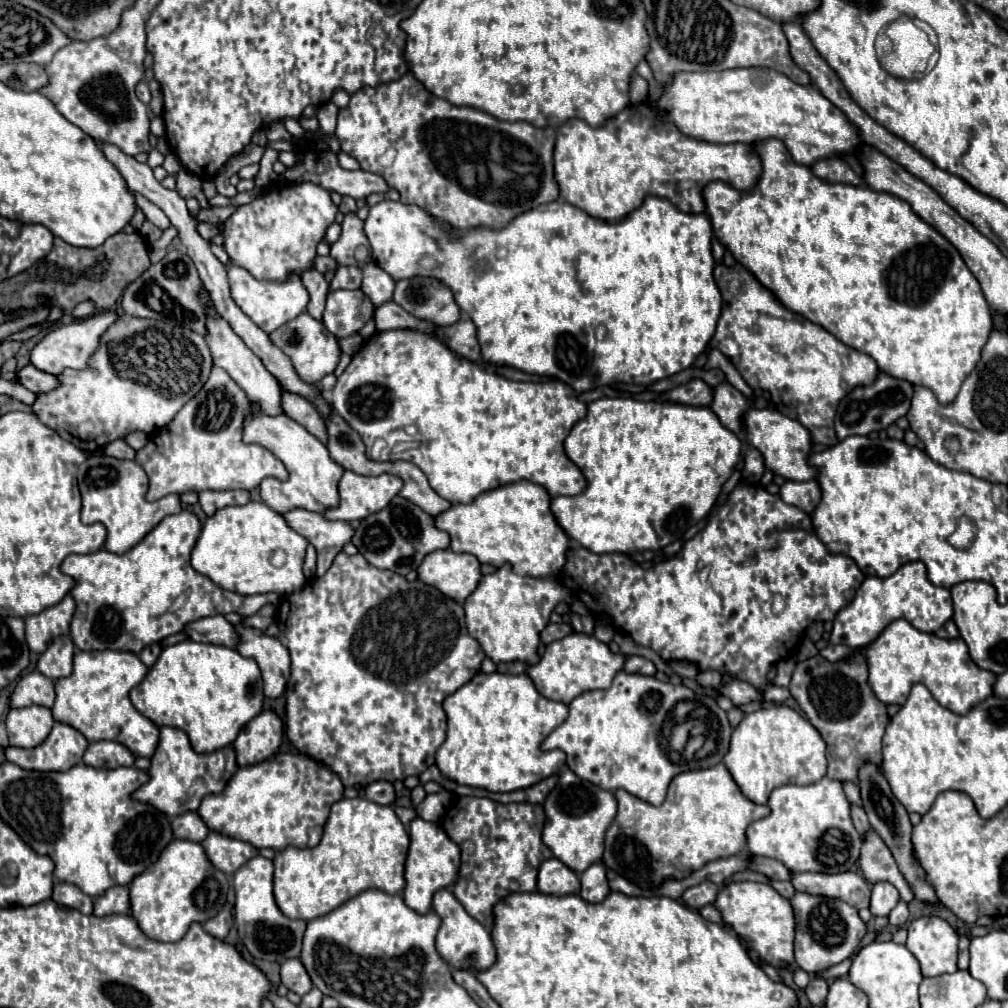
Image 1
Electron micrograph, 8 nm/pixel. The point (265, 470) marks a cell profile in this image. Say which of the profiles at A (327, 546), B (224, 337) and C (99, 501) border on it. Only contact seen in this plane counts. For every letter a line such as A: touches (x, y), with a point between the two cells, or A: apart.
A: apart
B: touches (233, 380)
C: touches (147, 485)

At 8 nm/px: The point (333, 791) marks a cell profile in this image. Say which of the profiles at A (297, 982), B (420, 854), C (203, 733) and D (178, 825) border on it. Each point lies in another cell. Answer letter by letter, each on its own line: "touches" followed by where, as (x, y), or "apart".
A: apart
B: apart
C: apart
D: touches (203, 821)

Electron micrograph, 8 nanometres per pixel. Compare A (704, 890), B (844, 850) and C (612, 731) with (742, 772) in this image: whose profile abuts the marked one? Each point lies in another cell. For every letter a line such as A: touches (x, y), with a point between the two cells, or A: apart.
A: apart
B: touches (793, 784)
C: touches (728, 745)

